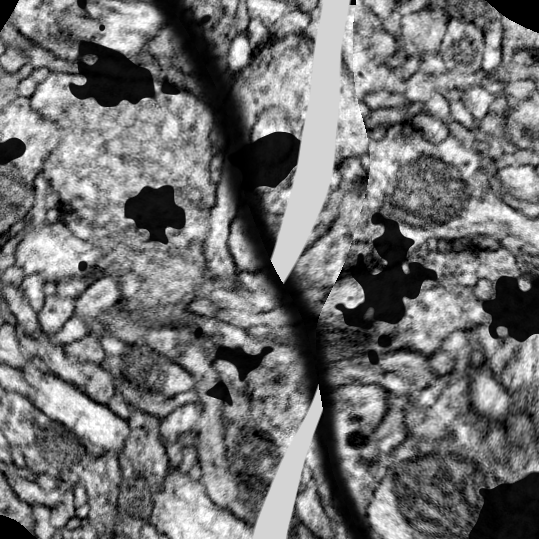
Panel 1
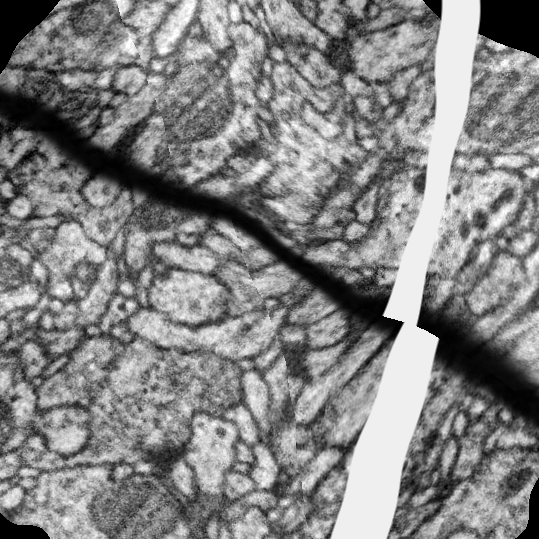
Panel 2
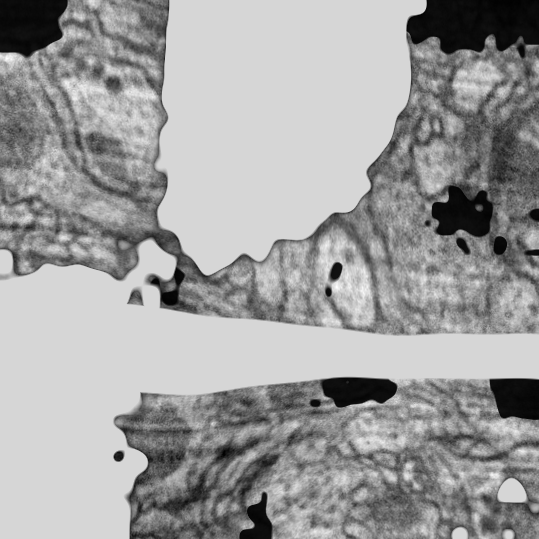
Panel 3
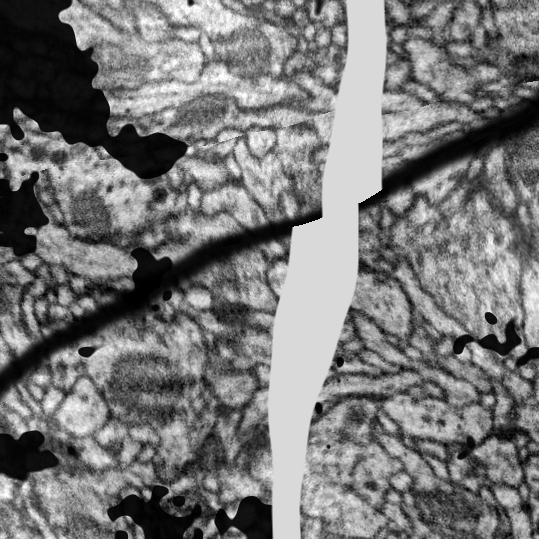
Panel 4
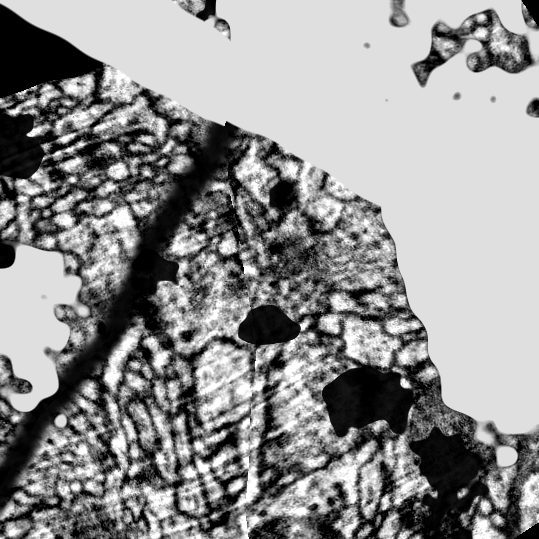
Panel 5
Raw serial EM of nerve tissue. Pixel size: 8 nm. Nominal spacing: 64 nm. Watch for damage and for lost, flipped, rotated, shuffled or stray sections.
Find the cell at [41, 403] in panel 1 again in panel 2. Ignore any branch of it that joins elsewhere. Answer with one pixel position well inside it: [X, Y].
[366, 392]

